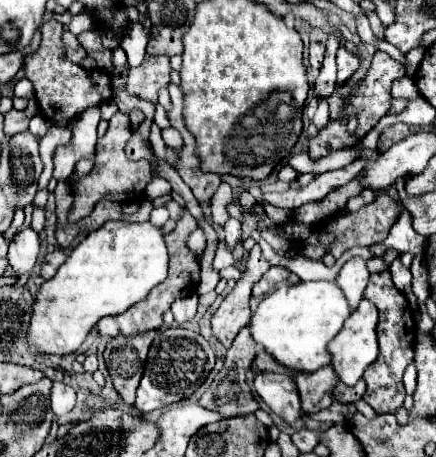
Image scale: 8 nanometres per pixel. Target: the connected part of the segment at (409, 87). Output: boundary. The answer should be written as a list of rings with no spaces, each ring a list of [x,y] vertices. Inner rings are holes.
[[[404,76],[404,78],[400,78],[400,80],[396,80],[396,82],[392,84],[390,94],[392,94],[394,98],[414,100],[414,98],[418,98],[418,94],[420,94],[420,92],[418,92],[418,88],[416,88],[414,80],[412,80],[410,76]]]

